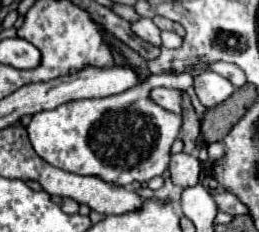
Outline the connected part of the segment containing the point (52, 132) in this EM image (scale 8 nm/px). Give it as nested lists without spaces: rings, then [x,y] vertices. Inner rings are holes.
[[[152,74],[142,84],[106,98],[74,100],[54,110],[44,110],[32,116],[28,136],[34,152],[48,164],[74,174],[100,176],[106,182],[120,186],[132,182],[148,182],[160,176],[170,162],[170,146],[178,138],[182,118],[178,114],[158,108],[150,100],[150,90],[156,86],[188,90],[192,86],[190,74]]]

